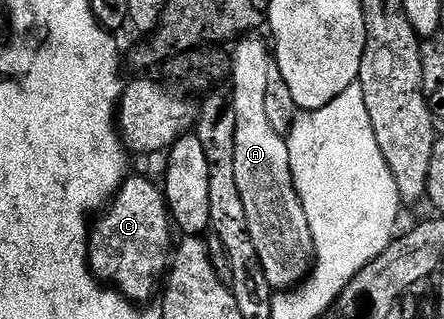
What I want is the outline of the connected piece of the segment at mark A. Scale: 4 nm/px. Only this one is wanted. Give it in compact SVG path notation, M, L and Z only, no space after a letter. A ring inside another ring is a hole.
M259 35L244 36L234 46L235 53L230 54L229 100L236 119L233 172L245 207L245 223L249 223L249 239L257 249L261 271L272 290L291 291L310 274L315 248L309 221L305 219L305 207L301 207L293 183L286 136L275 133L265 115L265 86L269 83L269 67L273 61L268 42L264 41Z

